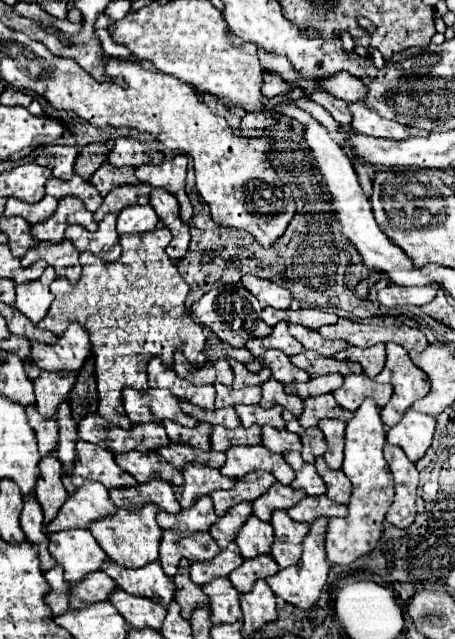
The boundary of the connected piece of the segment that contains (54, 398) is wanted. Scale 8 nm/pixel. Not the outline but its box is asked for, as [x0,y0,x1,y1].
[34,372,74,418]

